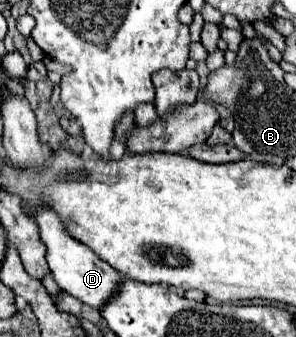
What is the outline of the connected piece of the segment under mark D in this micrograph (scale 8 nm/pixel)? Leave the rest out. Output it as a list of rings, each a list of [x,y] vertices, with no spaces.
[[[42,207],[36,211],[36,223],[40,227],[40,237],[48,249],[46,259],[48,259],[50,271],[54,275],[54,281],[60,285],[60,289],[94,309],[102,309],[110,301],[110,297],[118,293],[118,287],[124,281],[124,275],[118,273],[112,265],[108,265],[104,259],[100,259],[90,247],[72,239],[66,233],[60,217],[54,215],[54,211],[50,211],[48,207]]]

